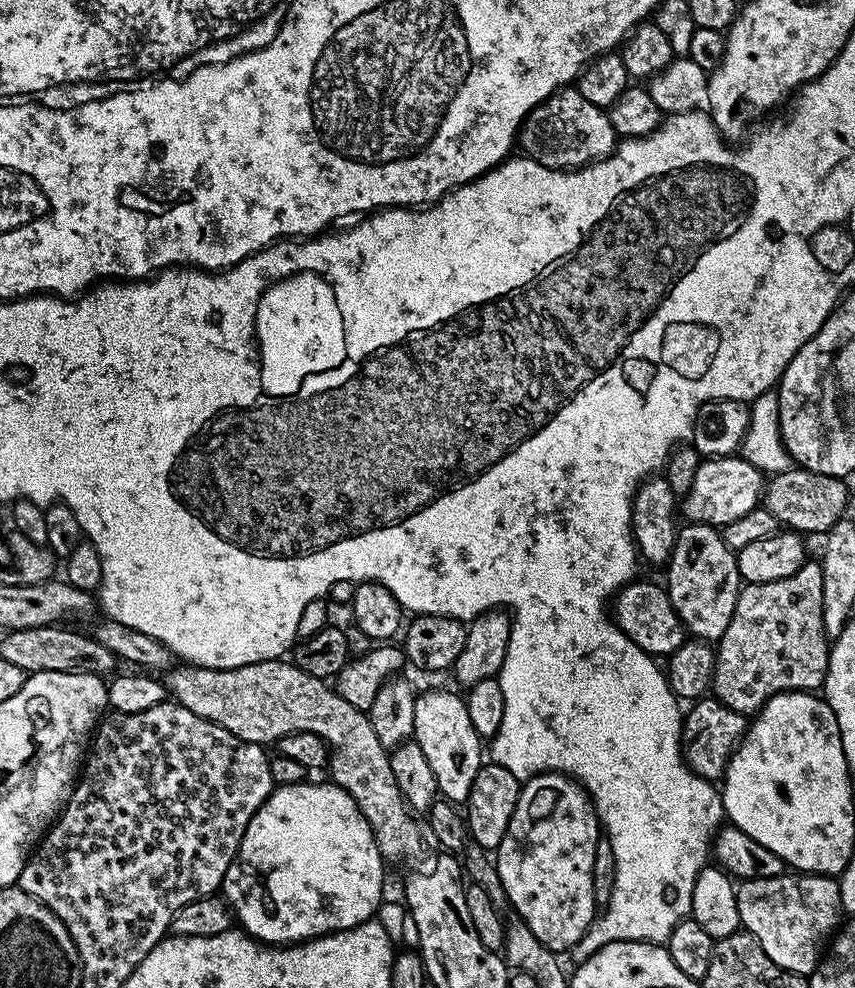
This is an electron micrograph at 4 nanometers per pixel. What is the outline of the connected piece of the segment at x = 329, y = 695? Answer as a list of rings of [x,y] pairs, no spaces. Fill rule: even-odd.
[[[284,658],[263,660],[241,668],[177,666],[167,673],[166,687],[169,697],[175,703],[186,706],[186,710],[198,714],[198,718],[206,718],[222,726],[222,730],[230,730],[230,734],[251,744],[272,746],[283,736],[295,732],[316,734],[330,749],[331,783],[346,790],[346,794],[354,798],[358,810],[362,810],[362,814],[368,819],[368,825],[374,834],[385,865],[400,864],[403,860],[412,860],[415,856],[422,855],[424,844],[420,841],[420,828],[416,825],[417,817],[404,803],[402,790],[398,790],[398,782],[395,781],[391,770],[389,749],[384,748],[382,742],[378,742],[378,734],[374,734],[374,726],[370,726],[368,713],[350,706],[350,702],[346,702],[346,698],[339,696],[335,687],[306,674],[306,670],[302,670],[294,662],[288,661],[287,664],[286,661],[287,659]]]

